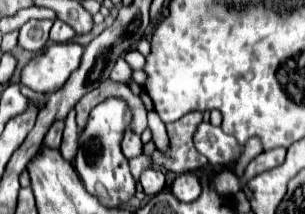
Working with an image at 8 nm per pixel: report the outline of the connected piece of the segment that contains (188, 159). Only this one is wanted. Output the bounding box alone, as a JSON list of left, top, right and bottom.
[152,112,208,174]

